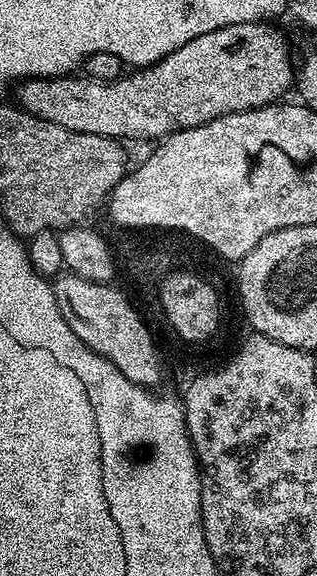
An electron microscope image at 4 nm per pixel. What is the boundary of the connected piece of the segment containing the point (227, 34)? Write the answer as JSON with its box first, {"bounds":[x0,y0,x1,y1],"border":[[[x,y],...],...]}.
{"bounds":[16,21,295,138],"border":[[[252,21],[216,29],[199,39],[191,39],[191,43],[179,47],[176,53],[167,55],[153,66],[138,68],[130,72],[133,73],[130,77],[129,74],[122,75],[114,81],[96,81],[84,75],[35,77],[20,86],[22,89],[16,100],[26,113],[41,117],[47,123],[65,125],[67,131],[106,135],[130,133],[133,137],[157,138],[178,133],[191,125],[202,125],[211,117],[222,117],[239,109],[260,109],[266,103],[282,100],[281,93],[290,91],[295,72],[294,62],[289,62],[288,43],[281,38],[279,30],[269,25],[272,24]]]}

